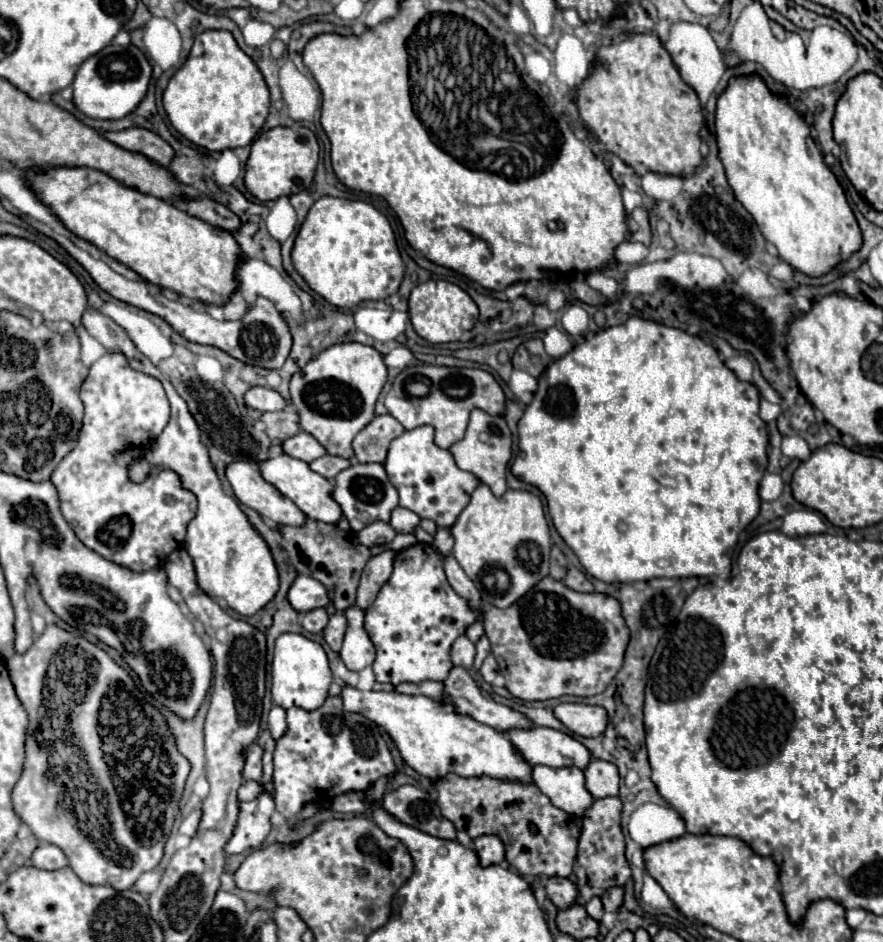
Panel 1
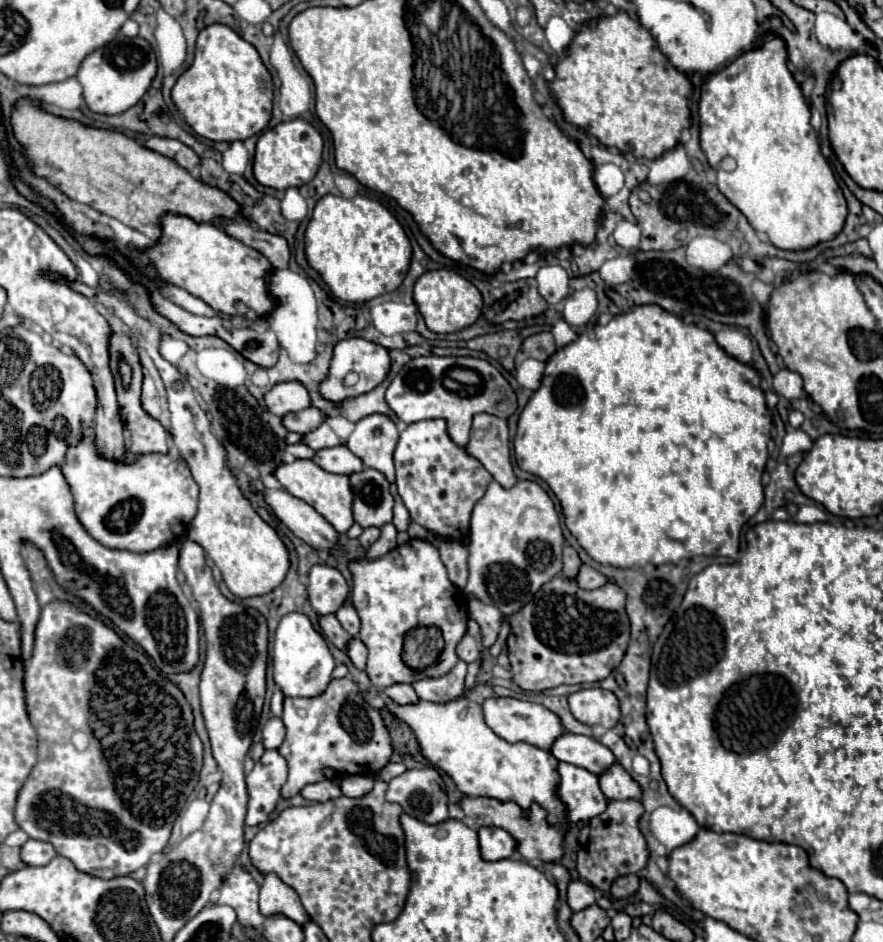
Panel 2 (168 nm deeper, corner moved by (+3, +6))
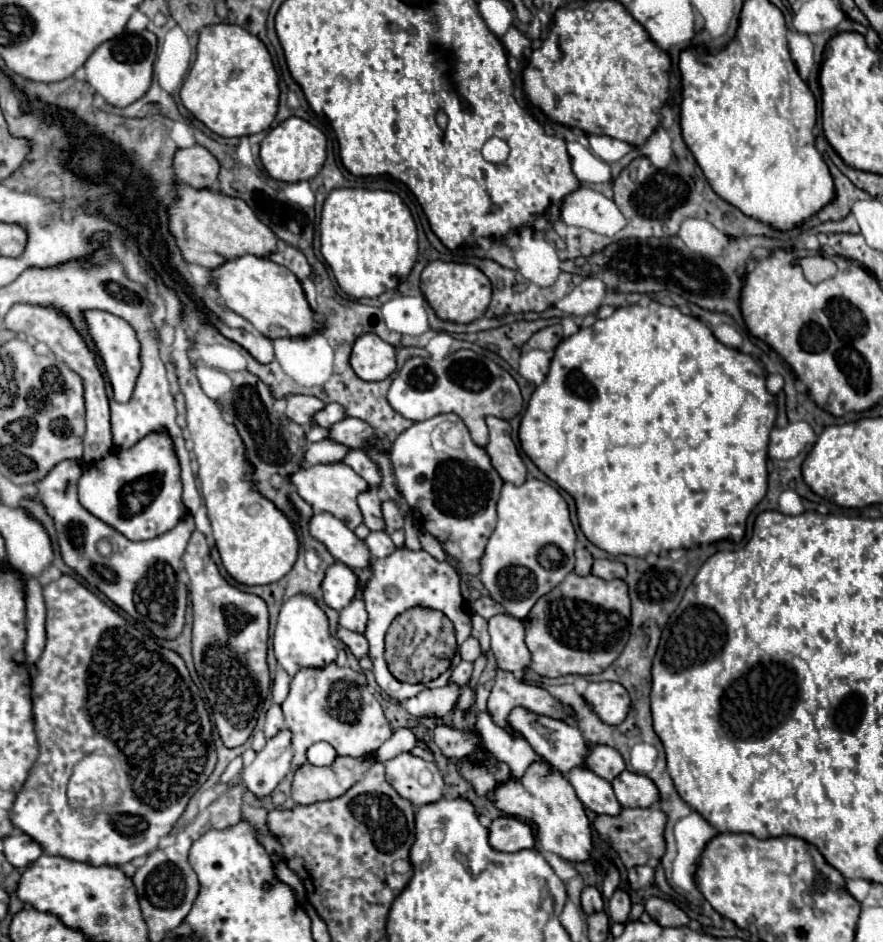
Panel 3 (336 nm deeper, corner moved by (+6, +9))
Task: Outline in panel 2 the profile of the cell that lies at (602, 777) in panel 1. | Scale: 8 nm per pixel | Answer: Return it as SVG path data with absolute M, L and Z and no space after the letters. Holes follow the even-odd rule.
M615 764L607 772L599 776L601 790L609 800L627 800L637 798L641 800L641 786L631 778L631 774L621 766Z

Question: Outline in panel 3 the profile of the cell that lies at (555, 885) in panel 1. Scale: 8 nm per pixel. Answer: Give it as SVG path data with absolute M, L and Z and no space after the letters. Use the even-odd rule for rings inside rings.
M584 887L582 895L580 895L580 903L582 903L582 911L586 915L590 915L592 911L604 909L604 899L602 899L602 895L598 895L596 887Z

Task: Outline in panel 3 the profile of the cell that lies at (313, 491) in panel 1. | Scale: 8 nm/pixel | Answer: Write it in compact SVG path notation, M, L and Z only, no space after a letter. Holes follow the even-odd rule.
M326 463L326 465L312 465L312 467L302 467L300 471L290 475L292 485L296 487L298 495L312 505L314 511L328 511L336 519L340 519L348 529L356 529L362 523L362 513L356 505L356 497L360 491L368 487L368 483L356 475L348 465L344 463Z

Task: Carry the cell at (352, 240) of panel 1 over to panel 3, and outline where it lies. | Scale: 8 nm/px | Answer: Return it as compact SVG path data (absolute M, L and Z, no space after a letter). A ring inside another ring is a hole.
M334 189L322 207L320 217L320 253L332 269L340 289L354 299L378 297L384 291L396 289L412 271L418 257L418 233L410 209L396 193L368 189Z

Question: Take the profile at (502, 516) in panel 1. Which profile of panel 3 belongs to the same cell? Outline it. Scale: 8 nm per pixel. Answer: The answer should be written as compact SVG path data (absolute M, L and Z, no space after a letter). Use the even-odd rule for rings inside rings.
M528 479L520 487L504 483L496 511L498 523L480 557L478 579L490 597L512 617L524 619L538 597L554 589L574 569L576 533L562 495L538 479ZM548 551L552 551L552 555ZM540 553L546 553L550 567L540 563Z

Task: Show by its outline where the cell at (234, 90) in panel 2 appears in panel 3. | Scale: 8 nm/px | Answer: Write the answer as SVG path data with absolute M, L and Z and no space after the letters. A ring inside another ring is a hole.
M208 25L200 31L196 61L180 89L182 105L220 137L268 131L278 111L278 75L264 43L240 25Z

